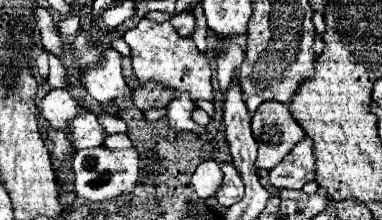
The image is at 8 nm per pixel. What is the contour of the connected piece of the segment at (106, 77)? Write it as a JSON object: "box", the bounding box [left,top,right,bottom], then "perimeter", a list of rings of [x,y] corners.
{"box":[79,49,133,101],"perimeter":[[[109,49],[105,61],[99,65],[89,65],[83,73],[79,73],[79,81],[87,89],[87,93],[103,101],[129,101],[133,91],[127,87],[121,73],[121,55],[115,49]]]}

